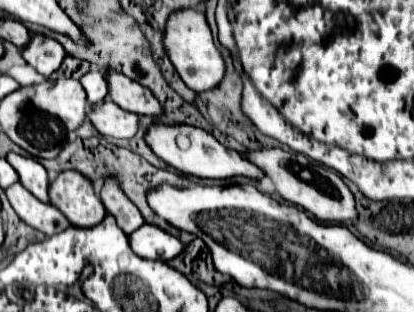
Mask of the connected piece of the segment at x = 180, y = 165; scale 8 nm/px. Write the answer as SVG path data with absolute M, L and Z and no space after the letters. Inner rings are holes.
M151 125L147 135L145 135L149 147L153 149L153 153L157 157L161 157L167 165L175 167L181 173L187 175L195 175L199 179L227 179L227 177L235 177L235 175L243 175L255 181L261 181L265 177L265 173L253 165L251 161L247 161L243 155L239 155L233 149L223 147L211 133L199 129L199 127L187 127L187 125L173 125L173 127L165 127L165 125ZM179 137L189 139L187 147L179 147Z

